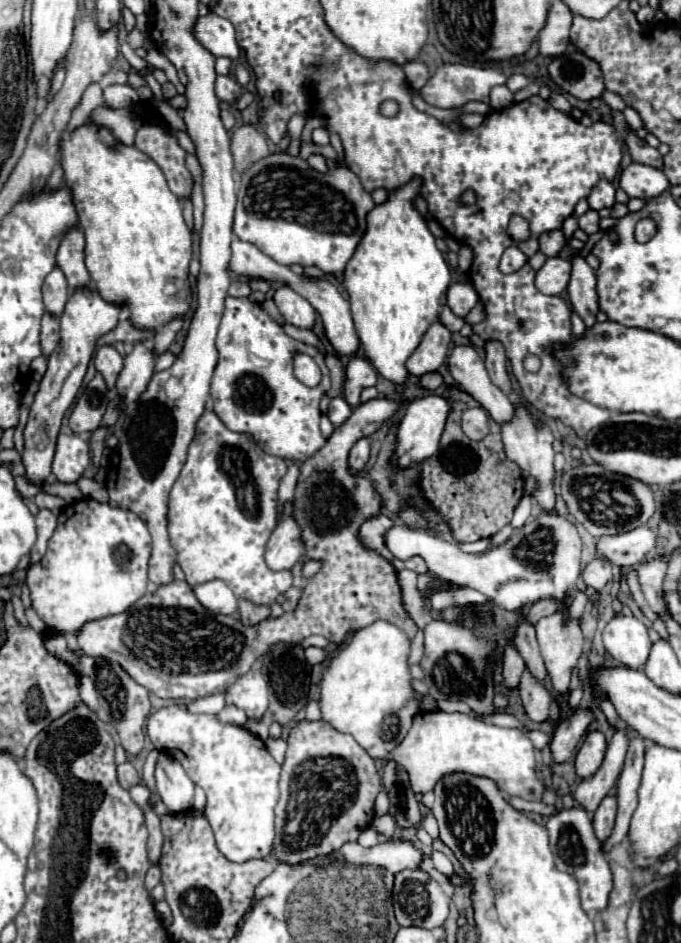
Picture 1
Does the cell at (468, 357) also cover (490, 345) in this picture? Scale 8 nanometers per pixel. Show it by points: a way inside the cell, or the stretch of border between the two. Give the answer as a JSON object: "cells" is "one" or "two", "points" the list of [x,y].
{"cells":"two","points":[[481,350],[487,372],[493,384],[509,395]]}

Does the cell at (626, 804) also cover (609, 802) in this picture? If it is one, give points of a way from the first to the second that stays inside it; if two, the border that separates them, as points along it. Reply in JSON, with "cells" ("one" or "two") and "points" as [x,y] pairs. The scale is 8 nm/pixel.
{"cells":"two","points":[[602,845],[605,843],[605,840],[607,840],[607,838],[611,836],[615,825],[615,818],[617,815],[616,796]]}

